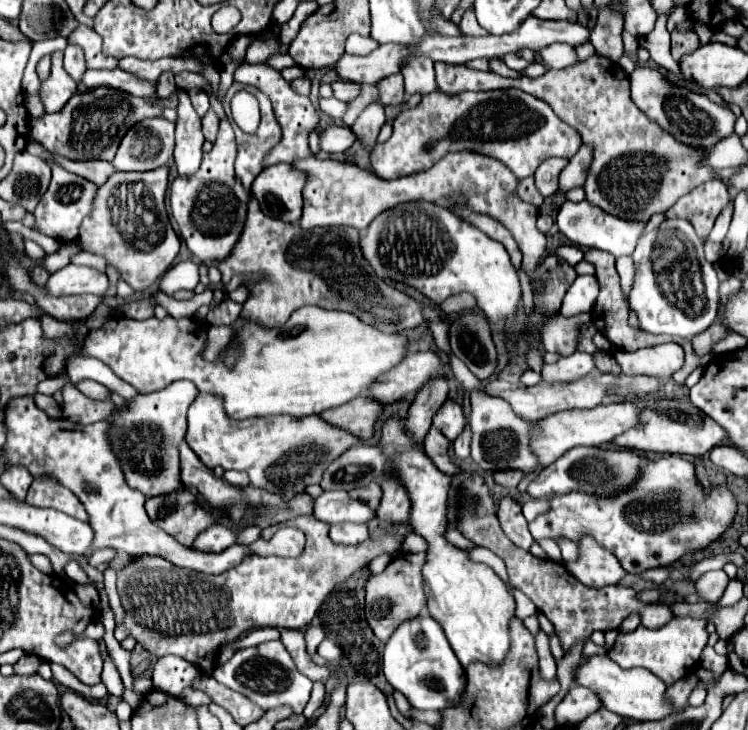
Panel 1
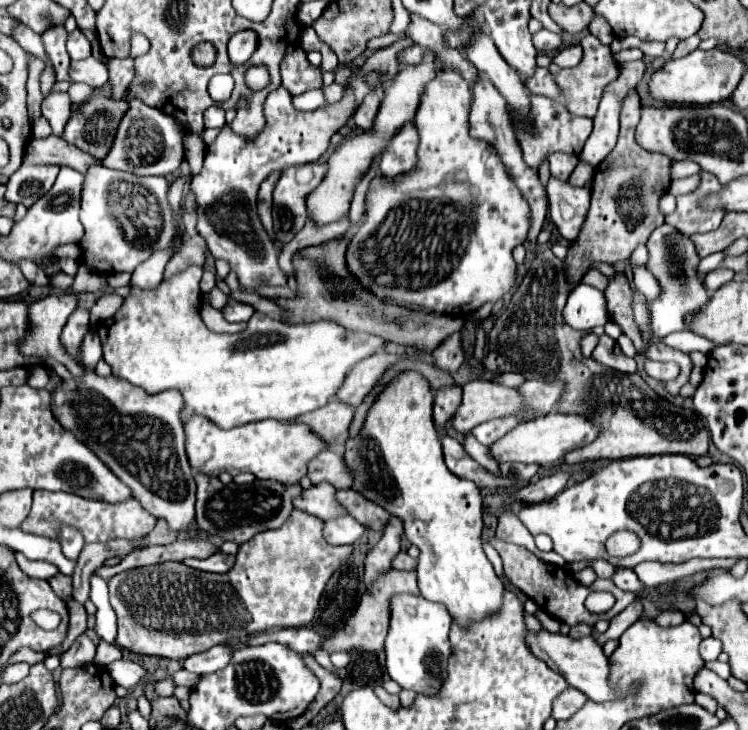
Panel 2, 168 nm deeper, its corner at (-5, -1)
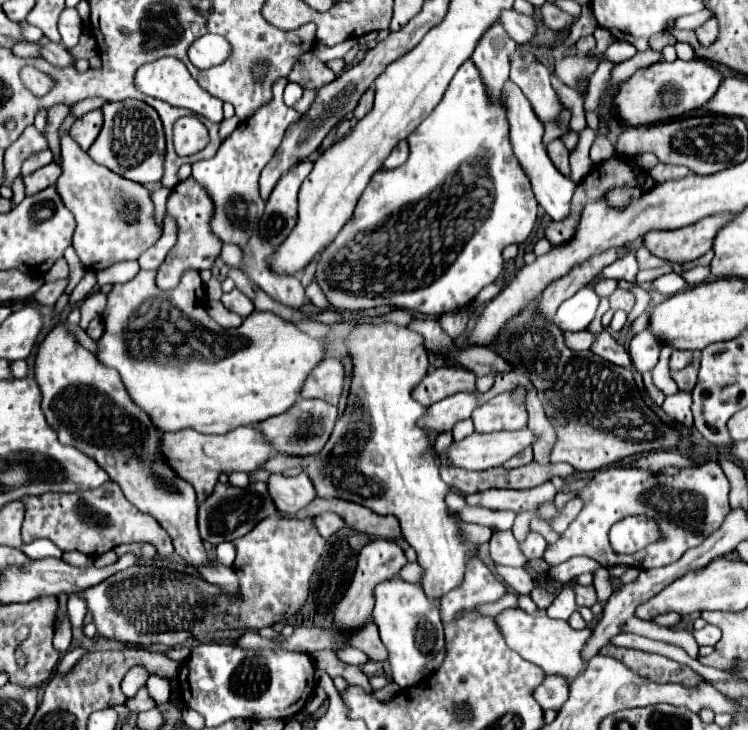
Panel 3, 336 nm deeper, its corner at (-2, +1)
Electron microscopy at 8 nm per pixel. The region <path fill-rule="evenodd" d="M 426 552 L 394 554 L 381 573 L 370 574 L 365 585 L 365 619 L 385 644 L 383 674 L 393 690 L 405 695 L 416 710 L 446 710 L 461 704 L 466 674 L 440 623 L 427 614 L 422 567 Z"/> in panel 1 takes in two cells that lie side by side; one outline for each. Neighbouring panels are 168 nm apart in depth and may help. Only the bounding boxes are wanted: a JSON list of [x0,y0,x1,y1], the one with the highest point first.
[[365,552,427,644],[383,613,466,710]]

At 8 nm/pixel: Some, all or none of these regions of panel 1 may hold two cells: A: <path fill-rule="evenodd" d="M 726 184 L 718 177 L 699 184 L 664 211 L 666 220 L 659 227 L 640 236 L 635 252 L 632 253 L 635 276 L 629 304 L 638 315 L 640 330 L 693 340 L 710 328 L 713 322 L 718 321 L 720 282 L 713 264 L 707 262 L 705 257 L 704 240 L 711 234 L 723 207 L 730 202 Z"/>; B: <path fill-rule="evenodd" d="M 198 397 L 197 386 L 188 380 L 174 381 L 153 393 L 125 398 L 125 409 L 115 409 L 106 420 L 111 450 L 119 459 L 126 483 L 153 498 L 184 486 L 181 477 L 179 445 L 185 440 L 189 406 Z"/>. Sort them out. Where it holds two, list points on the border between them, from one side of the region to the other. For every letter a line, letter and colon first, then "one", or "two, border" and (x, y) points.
A: two, border (666, 219), (674, 217), (684, 218), (703, 240)
B: one

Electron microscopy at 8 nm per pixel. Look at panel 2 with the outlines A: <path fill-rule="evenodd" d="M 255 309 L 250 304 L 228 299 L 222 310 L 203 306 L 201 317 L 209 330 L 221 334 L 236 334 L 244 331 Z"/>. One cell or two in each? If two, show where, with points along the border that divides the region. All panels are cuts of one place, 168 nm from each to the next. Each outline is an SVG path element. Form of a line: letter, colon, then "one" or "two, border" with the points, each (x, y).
A: two, border (221, 310), (221, 314), (229, 321), (246, 322)

